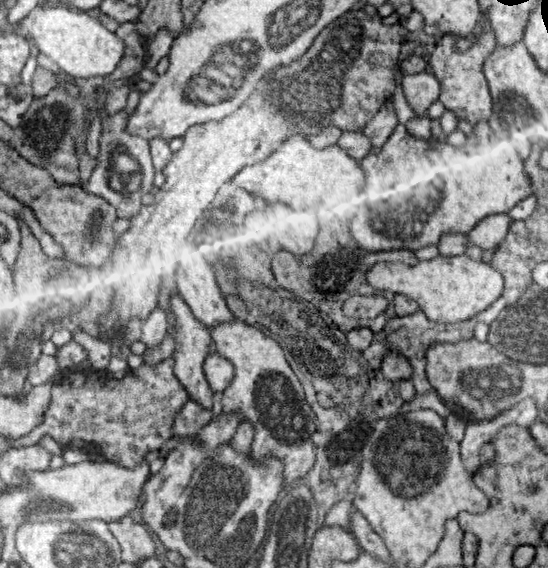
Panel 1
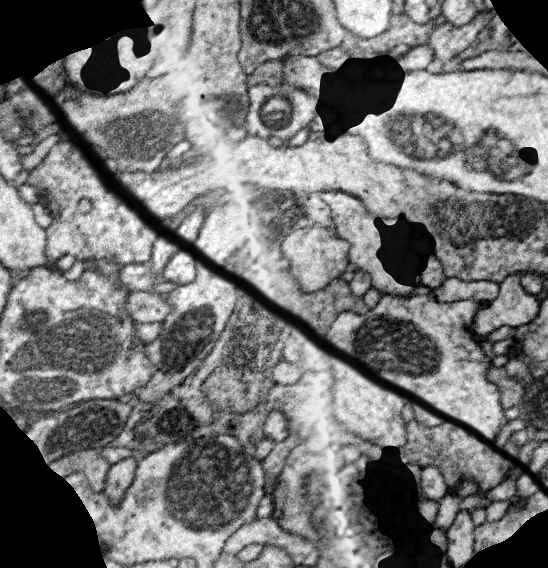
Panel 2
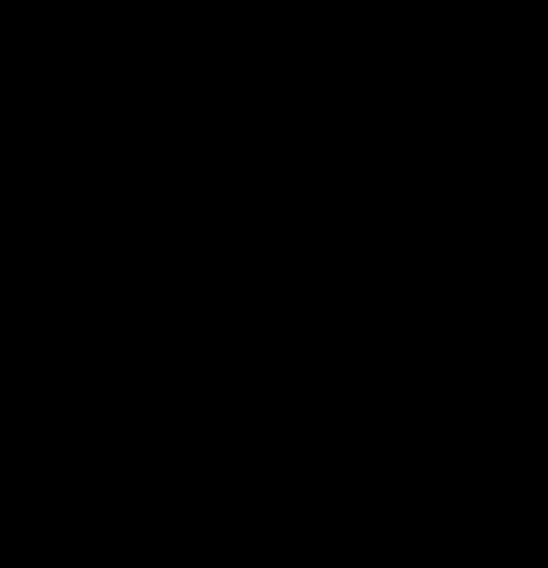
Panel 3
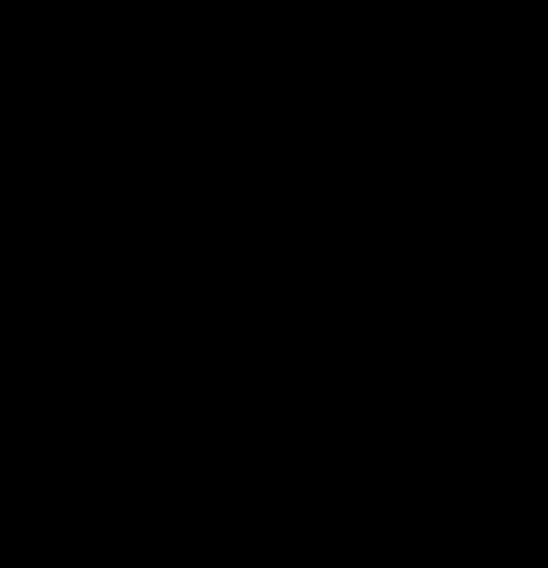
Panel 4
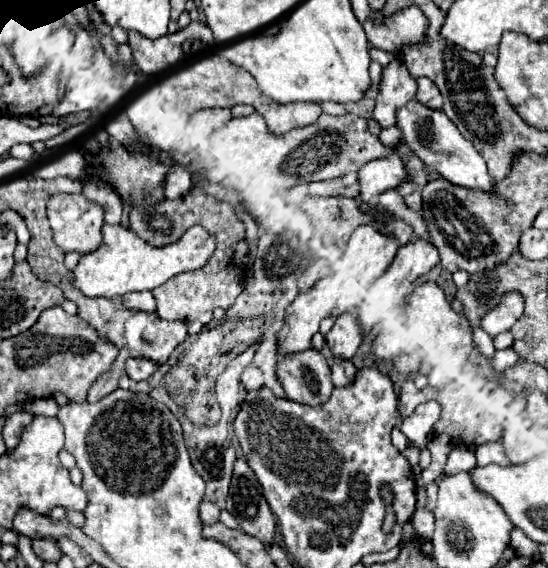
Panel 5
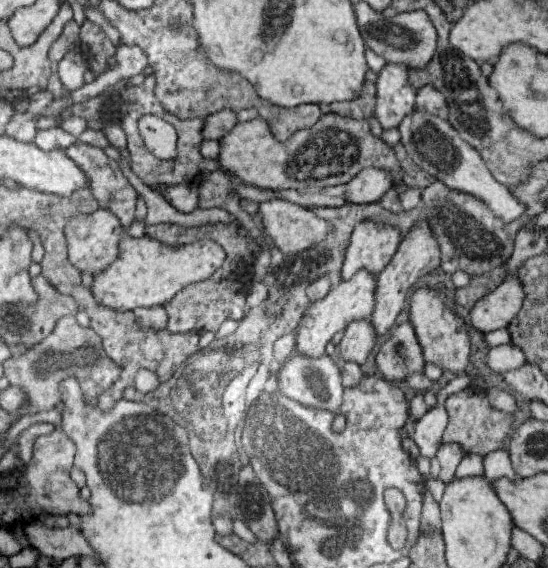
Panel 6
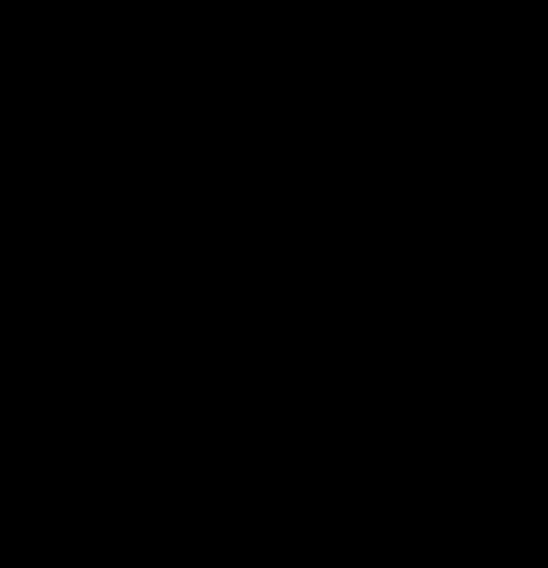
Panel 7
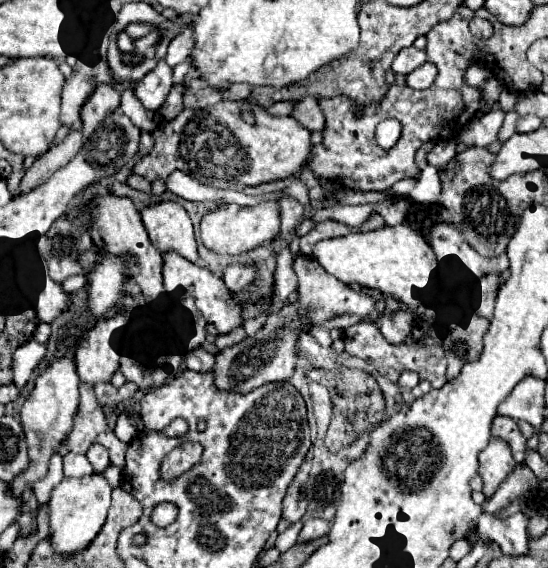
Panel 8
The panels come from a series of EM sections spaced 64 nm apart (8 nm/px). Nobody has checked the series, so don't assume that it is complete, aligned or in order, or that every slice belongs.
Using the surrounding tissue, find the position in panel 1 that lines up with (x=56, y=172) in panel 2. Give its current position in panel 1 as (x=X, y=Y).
(x=67, y=424)

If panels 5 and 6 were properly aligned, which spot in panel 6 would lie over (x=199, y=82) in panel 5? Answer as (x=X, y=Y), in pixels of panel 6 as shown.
(x=202, y=93)

